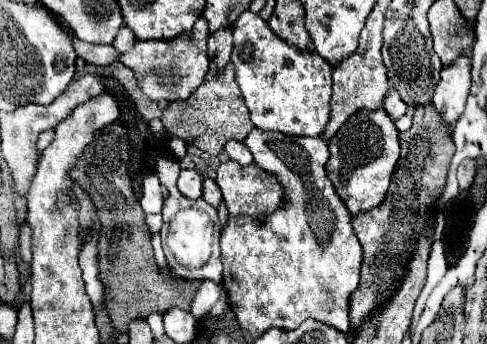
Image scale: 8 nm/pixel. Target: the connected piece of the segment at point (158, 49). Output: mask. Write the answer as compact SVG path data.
M200 17L194 23L192 31L186 31L170 41L137 41L135 47L125 54L118 53L112 45L92 45L92 43L80 41L78 37L72 37L72 45L76 49L76 55L88 63L108 65L114 61L122 62L133 70L137 84L146 97L150 97L152 101L170 103L178 99L188 99L194 93L194 89L204 81L204 75L208 71L206 31L208 31L208 21Z

